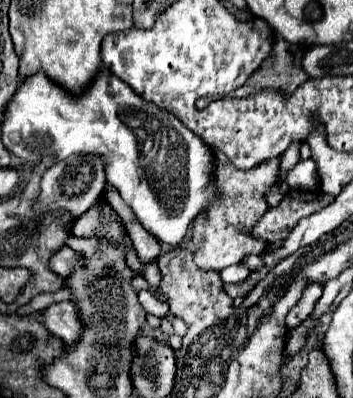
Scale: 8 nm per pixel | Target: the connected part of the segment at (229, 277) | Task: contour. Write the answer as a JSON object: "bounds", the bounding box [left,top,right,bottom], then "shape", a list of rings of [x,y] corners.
{"bounds":[220,264,250,284],"shape":[[[234,264],[234,266],[228,266],[226,270],[222,270],[222,272],[220,272],[220,276],[222,276],[222,282],[224,282],[224,284],[242,282],[248,274],[250,274],[250,270],[248,270],[244,264]]]}

